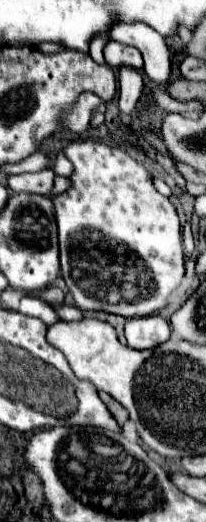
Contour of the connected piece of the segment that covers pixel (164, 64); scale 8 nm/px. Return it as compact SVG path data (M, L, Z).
M117 23L117 27L109 31L109 37L125 45L133 45L141 51L145 61L145 73L151 77L151 81L165 85L171 79L169 47L157 31L145 27L145 23Z

